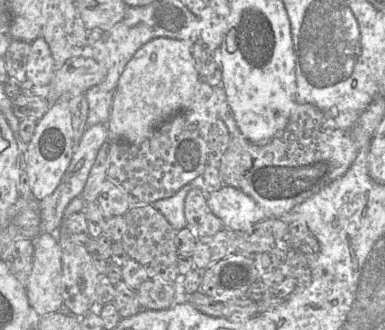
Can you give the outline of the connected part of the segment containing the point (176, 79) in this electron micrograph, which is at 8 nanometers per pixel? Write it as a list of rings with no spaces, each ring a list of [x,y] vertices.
[[[153,38],[135,52],[120,76],[106,125],[109,141],[139,143],[149,138],[161,123],[193,103],[201,81],[189,46],[173,38]]]

